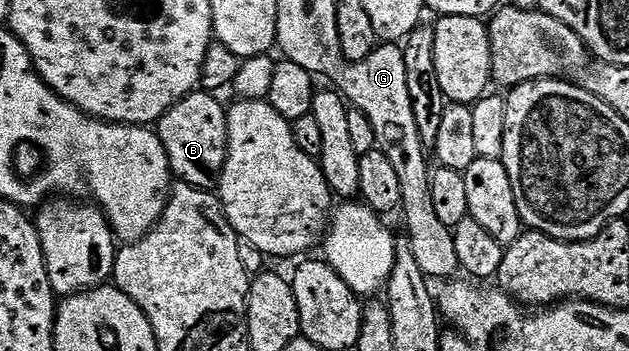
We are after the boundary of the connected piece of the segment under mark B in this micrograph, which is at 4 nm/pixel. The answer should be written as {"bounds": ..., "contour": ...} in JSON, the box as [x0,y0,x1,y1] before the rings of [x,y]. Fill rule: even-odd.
{"bounds":[158,92,228,191],"contour":[[[210,92],[206,98],[185,97],[184,106],[180,110],[167,110],[158,123],[158,133],[161,144],[164,145],[166,156],[169,158],[169,168],[181,182],[190,186],[197,186],[199,190],[211,191],[219,183],[220,173],[224,171],[224,161],[228,159],[228,116],[226,106],[217,99],[215,93]]]}

